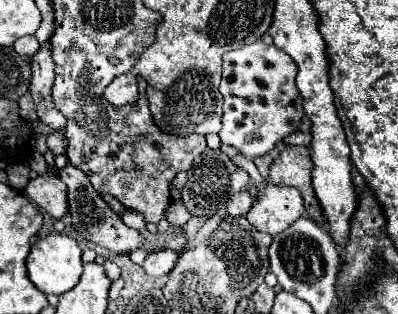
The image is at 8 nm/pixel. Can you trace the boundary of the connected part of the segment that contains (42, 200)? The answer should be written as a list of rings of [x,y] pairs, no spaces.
[[[36,179],[28,185],[28,197],[50,217],[62,219],[68,211],[66,185],[60,179]]]

